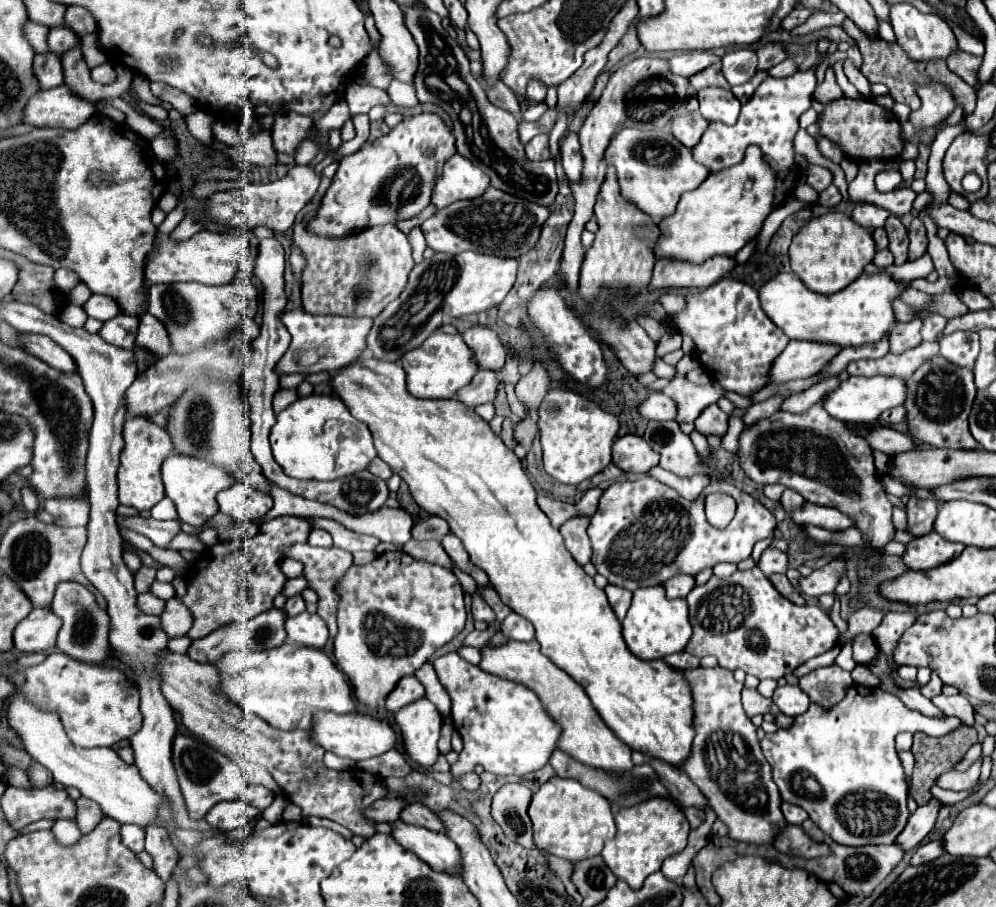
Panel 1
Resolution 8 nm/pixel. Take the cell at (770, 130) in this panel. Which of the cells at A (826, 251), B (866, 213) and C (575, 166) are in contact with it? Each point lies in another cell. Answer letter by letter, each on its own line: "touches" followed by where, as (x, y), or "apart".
A: apart
B: apart
C: apart

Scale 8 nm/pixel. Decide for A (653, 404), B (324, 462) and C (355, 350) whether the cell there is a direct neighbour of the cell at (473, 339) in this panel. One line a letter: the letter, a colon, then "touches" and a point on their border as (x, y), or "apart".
A: apart
B: apart
C: apart

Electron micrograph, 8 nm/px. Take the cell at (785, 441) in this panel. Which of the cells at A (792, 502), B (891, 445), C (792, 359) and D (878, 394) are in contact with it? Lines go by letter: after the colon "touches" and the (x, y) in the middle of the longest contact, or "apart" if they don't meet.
A: touches (798, 493)
B: touches (858, 435)
C: apart
D: touches (830, 415)

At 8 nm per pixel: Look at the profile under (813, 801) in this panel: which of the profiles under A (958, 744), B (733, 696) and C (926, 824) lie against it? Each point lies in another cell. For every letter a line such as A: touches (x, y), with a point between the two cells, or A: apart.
A: touches (930, 735)
B: touches (770, 771)
C: touches (903, 829)

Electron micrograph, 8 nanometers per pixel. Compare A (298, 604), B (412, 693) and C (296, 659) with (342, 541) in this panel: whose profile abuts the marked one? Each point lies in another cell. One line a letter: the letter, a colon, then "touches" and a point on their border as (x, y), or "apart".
A: apart
B: apart
C: apart

